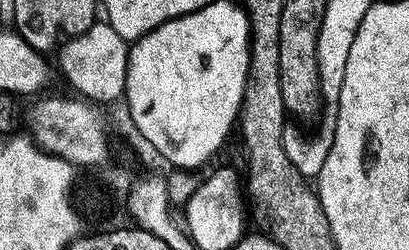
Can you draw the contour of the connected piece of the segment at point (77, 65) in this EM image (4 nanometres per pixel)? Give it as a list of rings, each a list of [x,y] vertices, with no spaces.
[[[97,22],[86,34],[69,39],[59,49],[60,60],[66,67],[72,68],[72,84],[83,99],[97,105],[123,101],[128,91],[128,53],[129,41],[118,34],[106,22]]]

